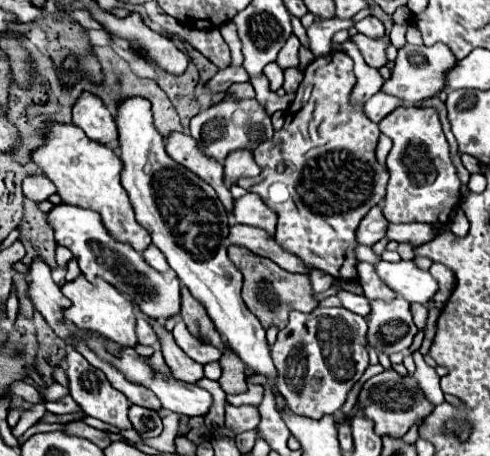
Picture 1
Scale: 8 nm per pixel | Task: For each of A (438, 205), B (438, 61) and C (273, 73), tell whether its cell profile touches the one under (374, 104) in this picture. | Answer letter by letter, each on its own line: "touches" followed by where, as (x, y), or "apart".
A: touches (394, 111)
B: touches (395, 96)
C: apart

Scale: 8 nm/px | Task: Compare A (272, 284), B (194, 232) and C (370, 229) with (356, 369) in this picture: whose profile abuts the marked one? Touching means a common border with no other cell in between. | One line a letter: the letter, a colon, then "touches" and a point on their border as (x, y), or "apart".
A: touches (299, 311)
B: touches (273, 365)
C: apart

